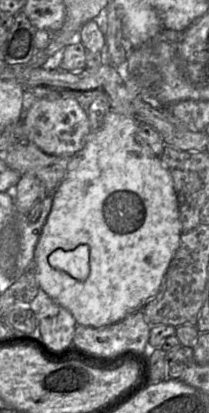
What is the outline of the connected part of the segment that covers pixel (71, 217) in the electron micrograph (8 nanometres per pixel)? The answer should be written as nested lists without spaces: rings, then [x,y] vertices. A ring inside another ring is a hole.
[[[111,110],[105,116],[102,126],[90,132],[84,147],[69,160],[67,173],[56,188],[51,212],[36,245],[34,273],[39,287],[54,302],[67,309],[78,325],[100,328],[117,323],[137,311],[142,311],[143,307],[160,291],[165,274],[180,244],[182,227],[173,179],[159,156],[143,148],[136,141],[137,126],[138,122],[133,118]]]

